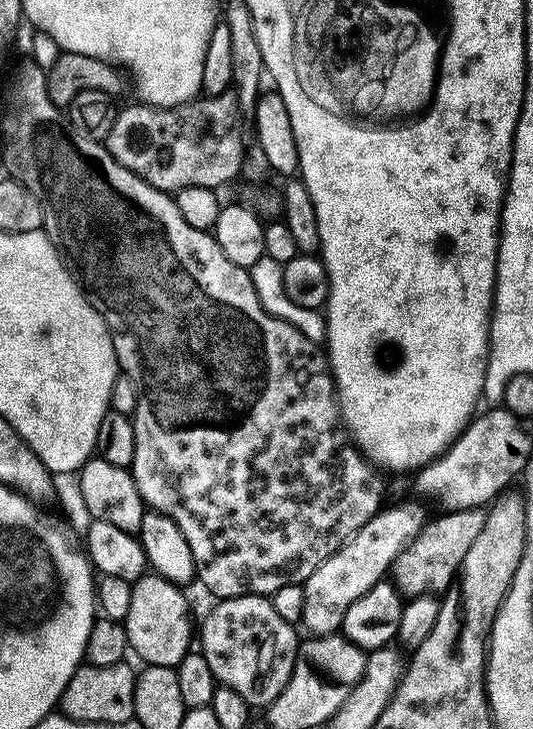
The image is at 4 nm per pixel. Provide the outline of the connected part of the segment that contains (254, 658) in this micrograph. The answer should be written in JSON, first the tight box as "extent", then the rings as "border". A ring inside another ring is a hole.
{"extent":[198,596,298,709],"border":[[[229,596],[215,601],[216,605],[204,616],[200,624],[200,645],[198,651],[204,656],[206,663],[213,672],[217,685],[235,690],[253,709],[267,709],[274,703],[278,694],[290,682],[292,671],[298,659],[298,639],[296,628],[288,624],[282,614],[278,613],[267,596]]]}

